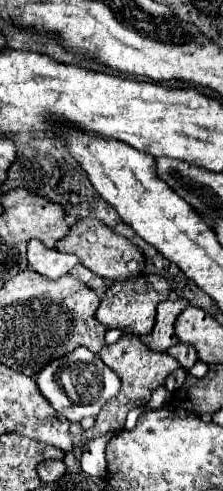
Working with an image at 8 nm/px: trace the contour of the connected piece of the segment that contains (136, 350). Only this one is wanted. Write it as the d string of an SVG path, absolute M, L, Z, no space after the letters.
M123 334L115 344L105 344L103 350L99 352L99 356L121 378L121 390L119 390L119 394L115 398L111 398L111 402L107 402L103 406L103 410L99 412L99 416L95 420L95 428L83 432L83 442L93 438L93 436L97 436L97 434L105 434L109 430L121 430L125 426L127 412L133 410L133 408L139 408L145 402L149 402L153 390L163 386L165 378L173 370L179 368L179 364L167 352L153 352L135 334Z

